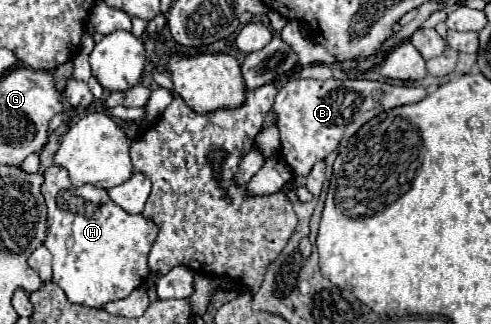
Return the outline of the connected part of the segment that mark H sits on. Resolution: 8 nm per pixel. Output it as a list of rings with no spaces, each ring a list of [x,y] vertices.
[[[59,165],[43,169],[41,193],[47,205],[45,247],[53,255],[53,281],[65,291],[71,303],[103,307],[135,291],[151,273],[147,265],[149,249],[159,227],[141,213],[131,215],[109,199],[105,189],[93,185],[75,187]]]

